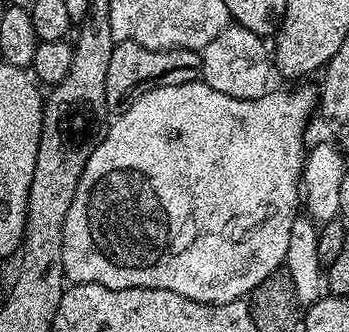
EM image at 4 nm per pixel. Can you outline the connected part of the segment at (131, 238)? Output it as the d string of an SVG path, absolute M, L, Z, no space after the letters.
M201 80L158 84L147 90L150 91L142 95L139 93L119 113L123 114L111 124L110 131L102 138L102 143L95 150L93 147L85 159L76 196L72 196L72 208L68 208L64 216L62 274L70 277L69 281L74 284L91 282L113 290L167 290L180 296L188 296L197 302L237 302L245 299L286 261L290 229L299 213L298 176L300 178L304 172L302 137L306 134L306 121L309 120L310 113L313 110L315 113L316 110L315 91L313 94L310 90L278 90L275 94L267 92L258 98L233 98L224 92L216 92L207 82Z

